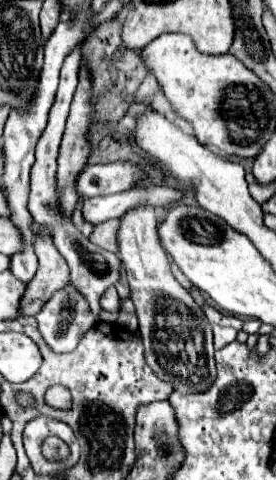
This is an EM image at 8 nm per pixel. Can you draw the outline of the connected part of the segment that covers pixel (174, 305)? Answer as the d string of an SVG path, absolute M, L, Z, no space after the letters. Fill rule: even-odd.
M137 206L127 210L121 218L119 218L119 230L117 230L117 246L119 246L119 258L123 262L123 268L127 272L127 280L129 280L129 288L131 288L131 300L135 302L137 308L137 318L139 318L139 334L141 340L145 344L145 360L151 366L151 370L165 382L169 382L173 386L173 390L181 392L181 394L197 394L197 392L205 392L211 388L211 384L215 382L215 374L217 374L217 366L215 366L215 358L213 358L213 334L211 334L211 324L207 320L207 316L203 314L203 310L195 304L195 300L191 298L191 294L187 290L183 290L173 272L171 272L171 262L165 254L165 250L159 244L157 238L157 216L155 216L155 208L153 206Z

